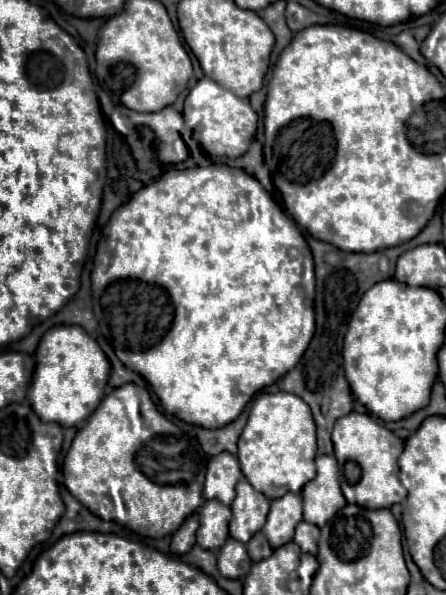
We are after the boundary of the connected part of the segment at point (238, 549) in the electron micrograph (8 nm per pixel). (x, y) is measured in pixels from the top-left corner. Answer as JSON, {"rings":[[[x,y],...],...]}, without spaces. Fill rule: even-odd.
{"rings":[[[227,539],[227,543],[219,549],[219,573],[229,579],[243,579],[251,569],[251,559],[243,543],[235,539]]]}

